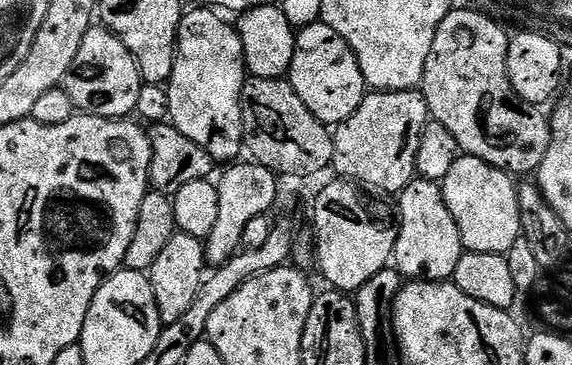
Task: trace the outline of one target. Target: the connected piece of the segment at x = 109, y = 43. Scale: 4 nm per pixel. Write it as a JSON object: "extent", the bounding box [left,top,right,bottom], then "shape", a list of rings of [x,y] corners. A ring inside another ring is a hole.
{"extent":[65,25,144,119],"shape":[[[93,25],[81,41],[81,49],[69,69],[65,90],[76,112],[106,119],[125,119],[134,112],[144,82],[137,61],[113,32]]]}

